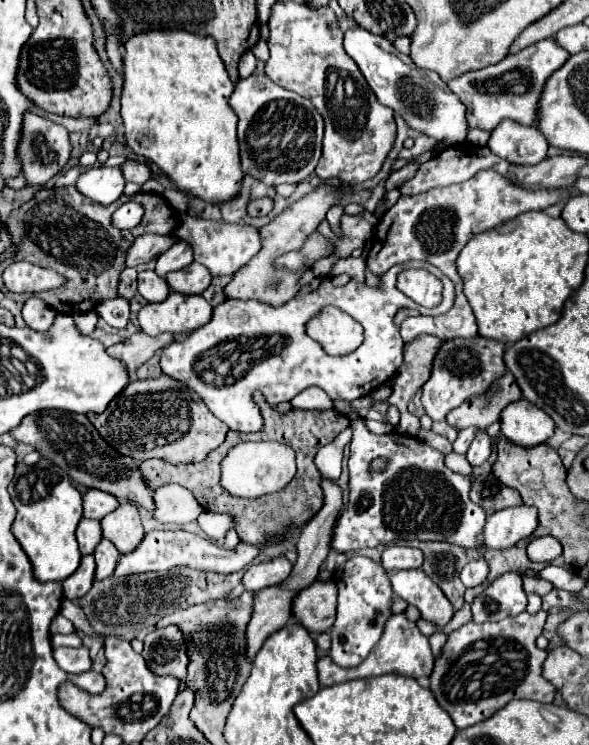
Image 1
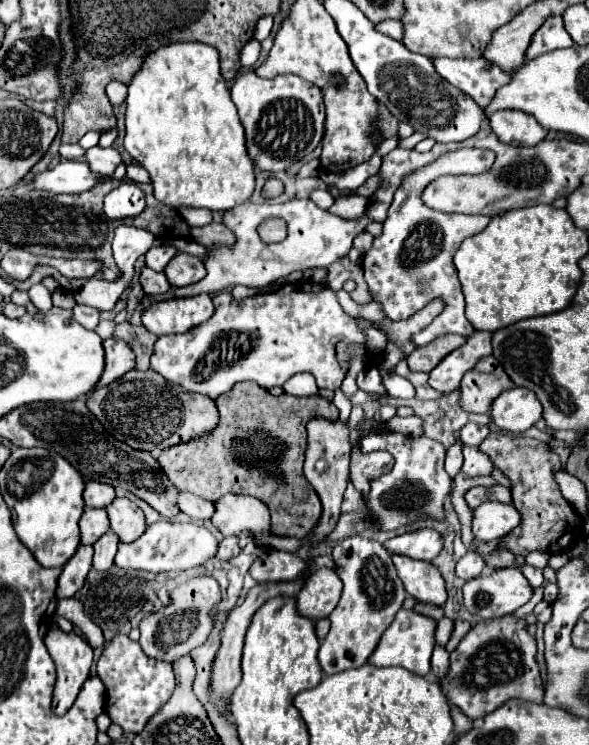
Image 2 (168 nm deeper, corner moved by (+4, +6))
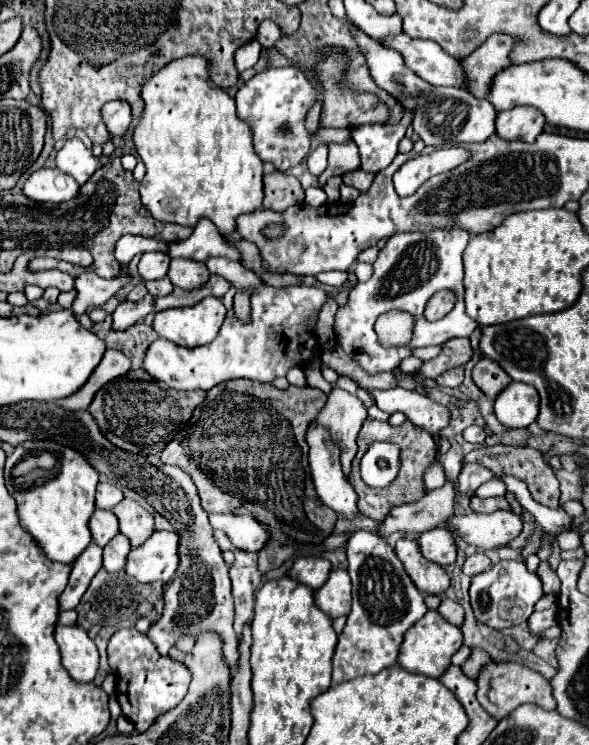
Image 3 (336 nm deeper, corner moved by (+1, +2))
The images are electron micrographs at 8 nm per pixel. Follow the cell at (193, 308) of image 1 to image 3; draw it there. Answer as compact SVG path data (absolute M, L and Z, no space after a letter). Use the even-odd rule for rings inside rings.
M206 296L194 306L158 312L152 326L160 338L186 348L196 348L216 338L224 316L224 304L214 296Z

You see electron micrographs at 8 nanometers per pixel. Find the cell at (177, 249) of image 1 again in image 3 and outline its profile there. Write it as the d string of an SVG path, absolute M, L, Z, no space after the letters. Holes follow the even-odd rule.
M148 252L142 256L140 264L138 264L138 274L142 276L142 280L158 280L164 278L168 274L168 264L170 264L170 256L164 252Z

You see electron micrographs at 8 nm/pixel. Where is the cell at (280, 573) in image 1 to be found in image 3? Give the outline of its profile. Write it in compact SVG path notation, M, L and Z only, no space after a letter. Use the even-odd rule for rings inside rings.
M298 556L294 564L286 570L288 578L302 582L312 590L318 590L320 586L324 586L324 582L328 580L328 574L330 574L330 562L320 556Z

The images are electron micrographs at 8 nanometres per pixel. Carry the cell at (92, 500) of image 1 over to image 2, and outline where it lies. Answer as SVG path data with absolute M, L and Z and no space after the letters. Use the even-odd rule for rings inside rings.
M87 482L83 498L91 508L105 508L115 500L115 490L105 482Z

